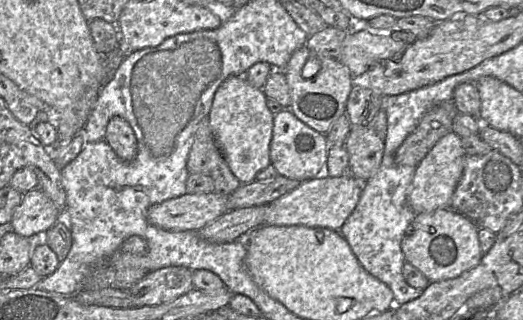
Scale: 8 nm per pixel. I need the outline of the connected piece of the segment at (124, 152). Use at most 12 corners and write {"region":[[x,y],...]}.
{"region":[[112,117],[105,139],[119,158],[131,161],[137,139],[130,124]]}

